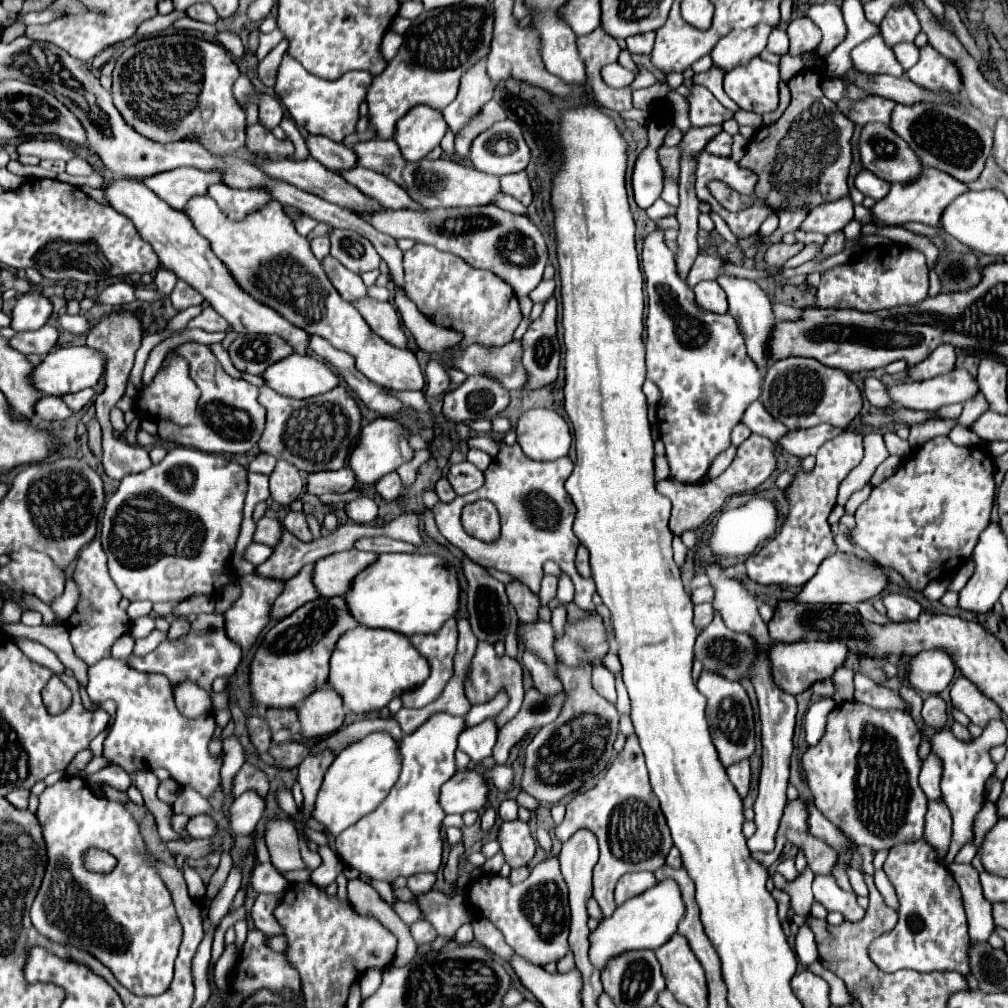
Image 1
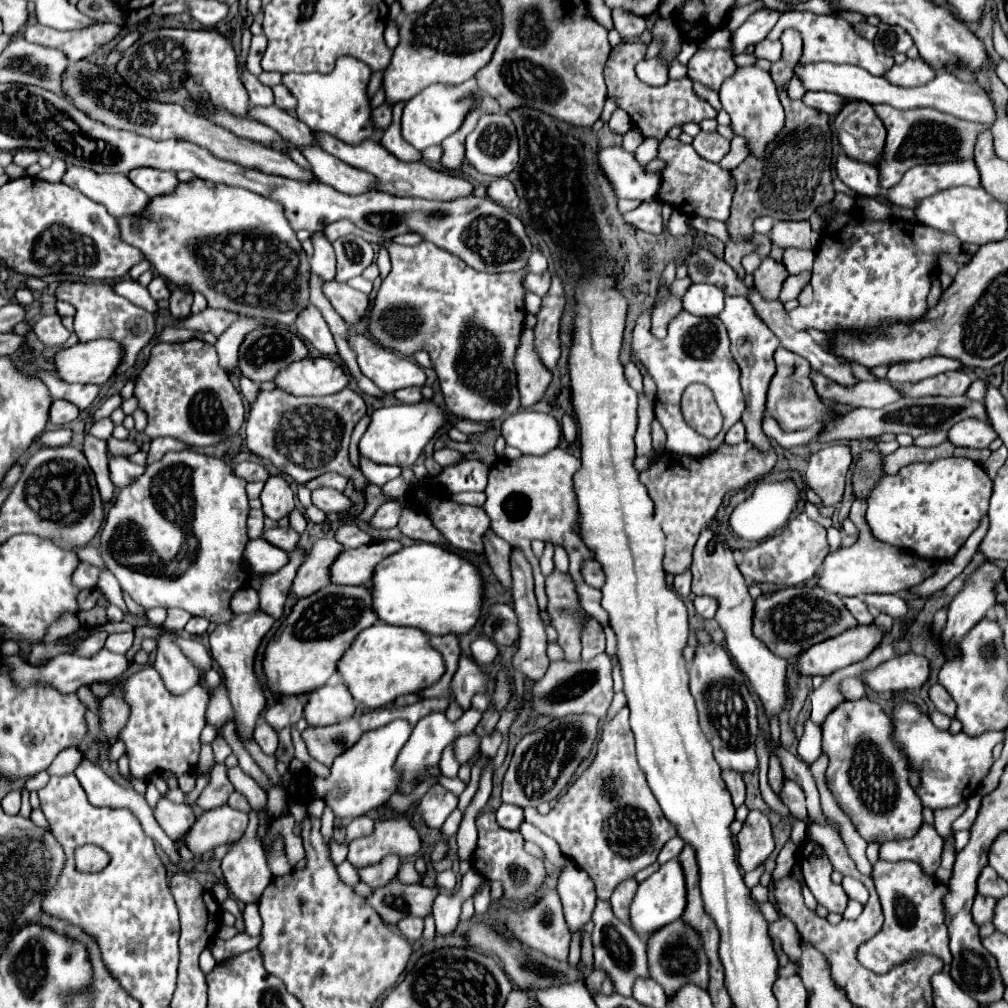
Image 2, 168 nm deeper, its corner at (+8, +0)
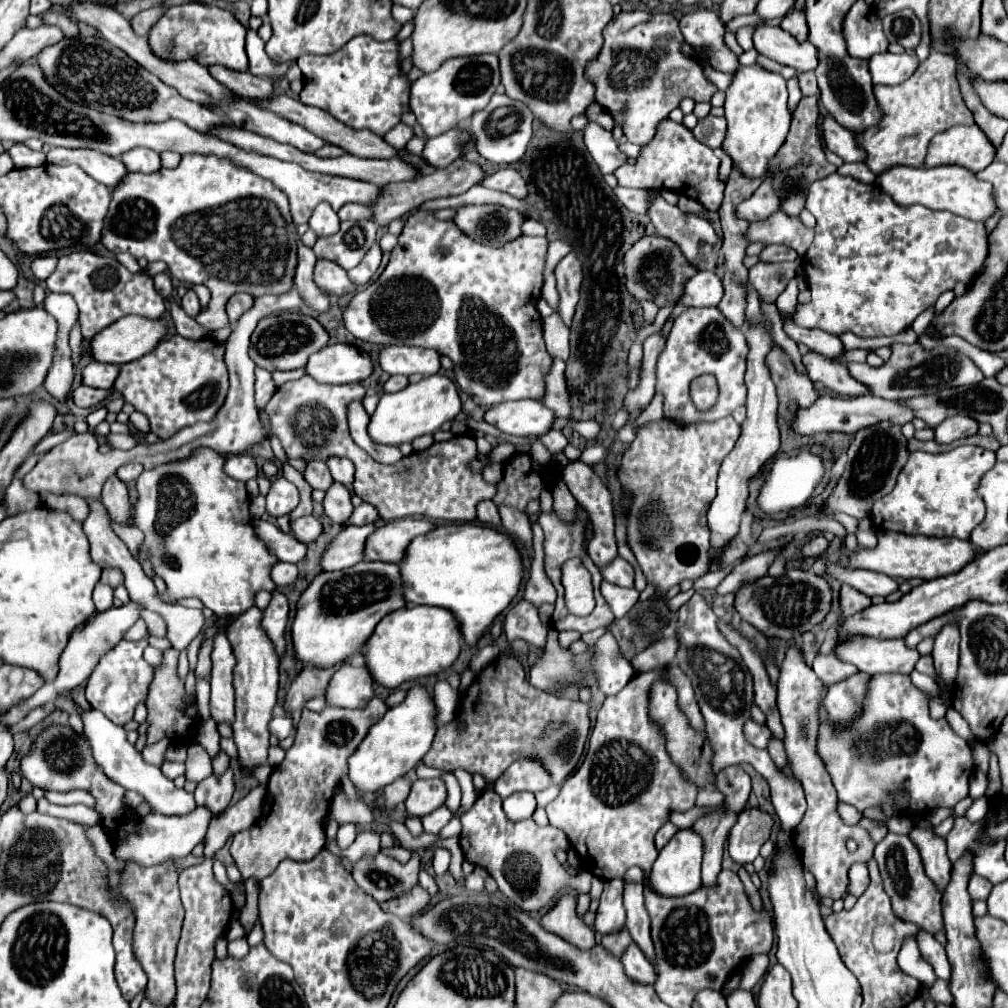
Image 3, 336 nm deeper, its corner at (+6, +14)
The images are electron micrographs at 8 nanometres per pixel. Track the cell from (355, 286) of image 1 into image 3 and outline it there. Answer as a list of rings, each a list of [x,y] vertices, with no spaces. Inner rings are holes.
[[[320,203],[320,205],[314,209],[308,225],[310,225],[310,229],[312,229],[318,237],[332,237],[332,235],[338,233],[338,229],[340,229],[338,215],[336,215],[336,211],[334,211],[328,203]]]

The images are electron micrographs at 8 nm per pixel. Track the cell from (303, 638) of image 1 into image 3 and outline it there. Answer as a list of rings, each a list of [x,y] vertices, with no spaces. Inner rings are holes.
[[[360,561],[346,571],[318,573],[298,599],[298,613],[292,623],[292,643],[298,663],[334,667],[360,651],[378,621],[404,607],[398,565],[382,561]]]

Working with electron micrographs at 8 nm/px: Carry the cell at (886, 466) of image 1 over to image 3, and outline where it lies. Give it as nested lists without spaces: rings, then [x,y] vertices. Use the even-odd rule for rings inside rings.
[[[880,531],[878,533],[878,545],[874,549],[858,547],[858,551],[850,553],[850,567],[852,569],[868,569],[876,573],[884,573],[892,579],[936,579],[942,575],[956,573],[966,563],[974,559],[976,551],[970,541],[962,539],[950,539],[950,537],[926,537],[926,535],[904,535],[894,531]]]

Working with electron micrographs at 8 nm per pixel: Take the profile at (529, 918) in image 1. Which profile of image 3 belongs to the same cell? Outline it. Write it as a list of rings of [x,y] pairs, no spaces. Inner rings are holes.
[[[568,893],[562,895],[550,911],[546,911],[540,925],[564,941],[570,941],[578,949],[594,947],[594,931],[576,917],[576,897]]]

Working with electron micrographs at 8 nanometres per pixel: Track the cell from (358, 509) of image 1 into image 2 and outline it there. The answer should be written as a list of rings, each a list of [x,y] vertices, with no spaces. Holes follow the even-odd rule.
[[[314,489],[312,503],[326,513],[342,513],[350,509],[350,499],[346,499],[344,493],[336,489]]]

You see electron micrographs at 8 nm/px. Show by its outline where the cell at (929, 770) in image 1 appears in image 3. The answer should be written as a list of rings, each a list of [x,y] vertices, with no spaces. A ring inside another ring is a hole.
[[[976,771],[974,777],[970,779],[969,783],[969,796],[972,798],[979,798],[986,792],[988,781],[986,781],[986,775],[982,771]]]

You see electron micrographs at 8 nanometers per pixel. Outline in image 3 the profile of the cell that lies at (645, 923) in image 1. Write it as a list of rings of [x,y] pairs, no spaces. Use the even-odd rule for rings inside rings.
[[[682,829],[660,851],[658,859],[654,861],[654,865],[648,873],[646,885],[662,897],[684,897],[688,893],[694,893],[702,885],[700,863],[702,863],[702,839],[700,839],[700,835],[692,833],[692,829]]]

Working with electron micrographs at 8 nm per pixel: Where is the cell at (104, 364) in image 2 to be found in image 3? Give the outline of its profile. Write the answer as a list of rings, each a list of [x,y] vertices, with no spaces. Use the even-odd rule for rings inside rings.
[[[128,315],[128,317],[122,317],[118,319],[116,323],[108,325],[106,329],[102,329],[92,341],[90,341],[90,357],[94,361],[102,361],[102,363],[112,363],[112,365],[124,365],[124,363],[130,363],[146,353],[150,353],[158,341],[164,337],[166,333],[166,323],[162,319],[158,321],[150,321],[150,319],[144,319],[144,317],[138,317],[138,315]]]

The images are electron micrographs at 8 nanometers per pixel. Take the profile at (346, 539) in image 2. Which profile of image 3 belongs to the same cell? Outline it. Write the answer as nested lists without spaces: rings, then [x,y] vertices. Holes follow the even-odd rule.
[[[334,483],[326,497],[324,497],[324,513],[338,525],[346,523],[352,513],[352,501],[350,501],[350,491],[342,483]]]

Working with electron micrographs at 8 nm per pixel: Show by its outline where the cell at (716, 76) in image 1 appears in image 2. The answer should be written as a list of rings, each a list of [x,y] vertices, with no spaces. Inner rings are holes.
[[[698,47],[698,51],[688,61],[688,77],[708,85],[710,89],[718,89],[724,79],[734,75],[736,69],[738,67],[732,61],[732,55],[724,49]]]

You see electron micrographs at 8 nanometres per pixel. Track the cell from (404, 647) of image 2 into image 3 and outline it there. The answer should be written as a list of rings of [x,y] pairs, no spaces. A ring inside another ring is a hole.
[[[426,605],[404,607],[388,613],[364,643],[362,651],[372,679],[386,689],[396,689],[406,681],[448,669],[460,653],[460,629],[456,619],[450,615],[452,613],[442,607]]]

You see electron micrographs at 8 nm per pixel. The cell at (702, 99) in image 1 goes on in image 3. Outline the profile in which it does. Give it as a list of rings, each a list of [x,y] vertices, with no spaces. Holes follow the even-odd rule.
[[[630,11],[630,13],[620,13],[620,15],[618,15],[618,17],[612,17],[612,21],[610,21],[610,23],[608,23],[608,25],[606,25],[606,29],[604,29],[604,47],[602,47],[602,51],[600,51],[600,55],[598,55],[598,57],[596,57],[596,59],[594,59],[594,61],[592,61],[592,63],[590,63],[590,65],[588,65],[588,69],[586,69],[586,75],[588,75],[588,77],[590,77],[590,81],[594,81],[594,85],[596,85],[596,101],[598,101],[598,103],[600,103],[600,105],[602,105],[602,107],[606,107],[606,109],[608,109],[608,111],[610,111],[610,113],[612,113],[612,115],[616,115],[616,113],[618,113],[618,111],[620,111],[620,109],[622,109],[622,105],[628,105],[628,115],[626,115],[626,119],[624,119],[624,123],[622,123],[622,125],[624,125],[624,135],[626,135],[626,137],[628,137],[628,141],[630,141],[630,143],[636,143],[636,145],[646,145],[646,143],[648,143],[648,141],[650,141],[650,137],[654,137],[654,133],[656,133],[656,129],[658,129],[658,127],[656,127],[656,125],[658,125],[658,123],[660,123],[660,121],[664,121],[664,119],[666,119],[666,117],[668,117],[668,115],[670,115],[670,111],[672,111],[672,109],[676,109],[676,107],[678,107],[678,105],[680,105],[680,101],[682,101],[682,99],[686,99],[686,97],[690,97],[690,99],[694,99],[694,101],[696,101],[696,103],[700,103],[700,101],[706,101],[706,103],[708,103],[708,101],[710,101],[710,99],[712,99],[712,95],[714,95],[714,93],[716,93],[716,87],[714,87],[714,85],[712,85],[712,83],[710,83],[710,81],[706,81],[706,79],[704,79],[704,75],[702,75],[702,69],[700,69],[700,65],[698,65],[698,61],[696,61],[696,59],[694,59],[694,57],[684,57],[684,55],[682,55],[682,53],[680,53],[680,45],[682,45],[682,43],[684,43],[684,37],[682,37],[682,33],[680,33],[680,29],[678,29],[678,19],[676,19],[676,17],[674,17],[674,15],[672,15],[672,13],[646,13],[646,11]],[[652,47],[664,47],[664,49],[666,49],[666,51],[668,51],[668,55],[666,55],[666,57],[662,57],[662,59],[660,59],[660,57],[656,57],[656,59],[652,59],[652,55],[650,55],[650,49],[652,49]],[[650,59],[652,59],[652,61],[654,61],[654,65],[652,65],[652,71],[650,71],[650,73],[636,73],[636,71],[640,71],[640,69],[646,69],[646,67],[648,67],[648,65],[650,65]]]

